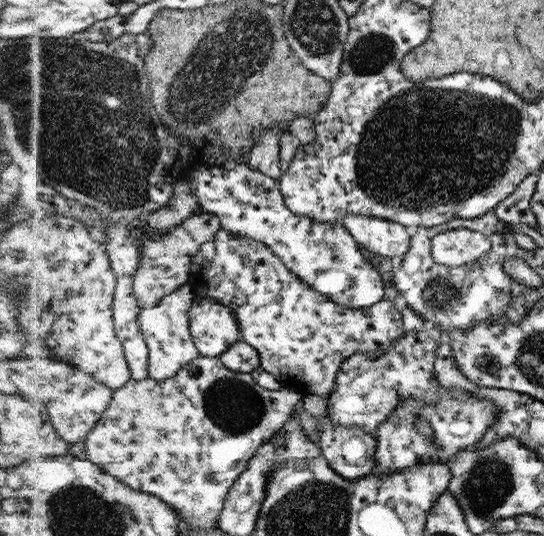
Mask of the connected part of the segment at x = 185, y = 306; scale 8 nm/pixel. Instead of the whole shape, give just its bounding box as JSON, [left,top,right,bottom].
[140,283,202,381]

